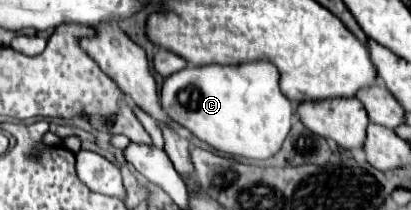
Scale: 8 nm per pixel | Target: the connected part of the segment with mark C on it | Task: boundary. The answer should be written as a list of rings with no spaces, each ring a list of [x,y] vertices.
[[[267,61],[239,63],[239,65],[203,65],[203,67],[185,67],[163,81],[161,87],[161,107],[171,119],[187,127],[197,139],[205,141],[209,147],[233,155],[267,159],[279,151],[289,129],[293,105],[279,89],[279,73]]]

